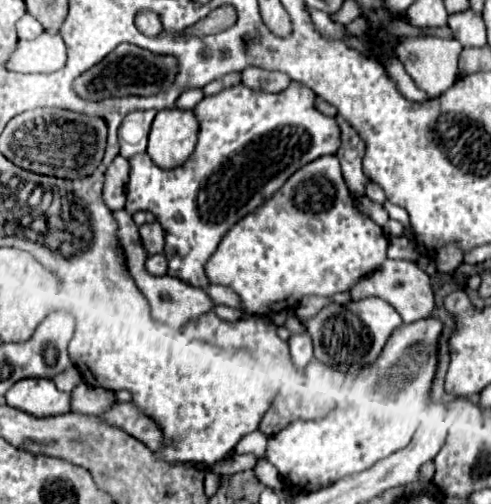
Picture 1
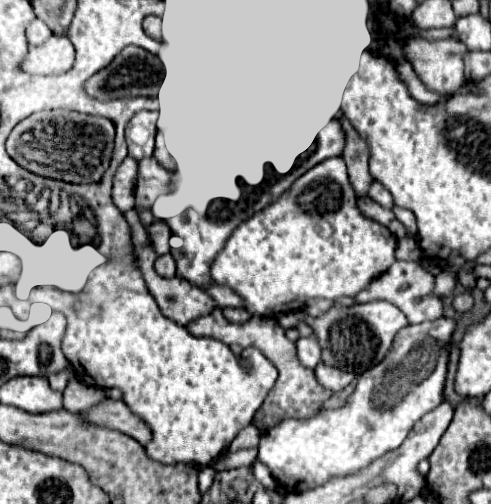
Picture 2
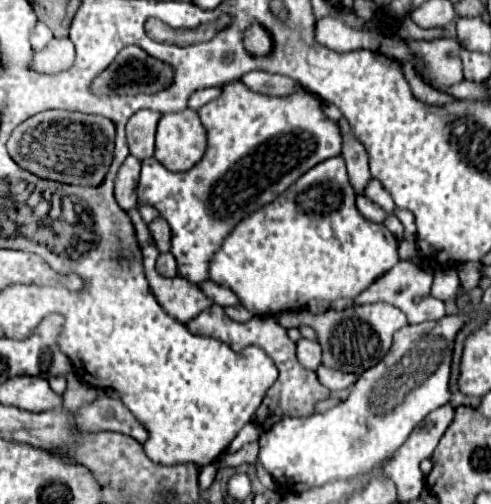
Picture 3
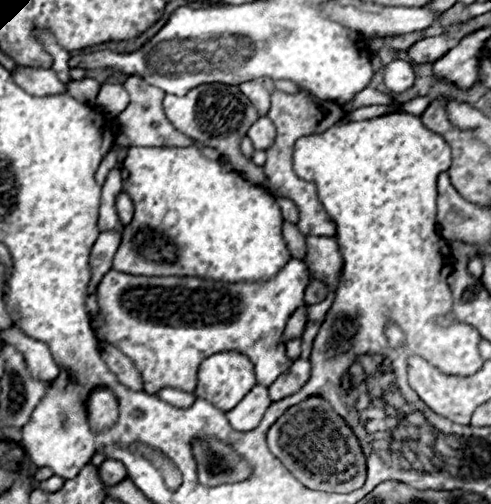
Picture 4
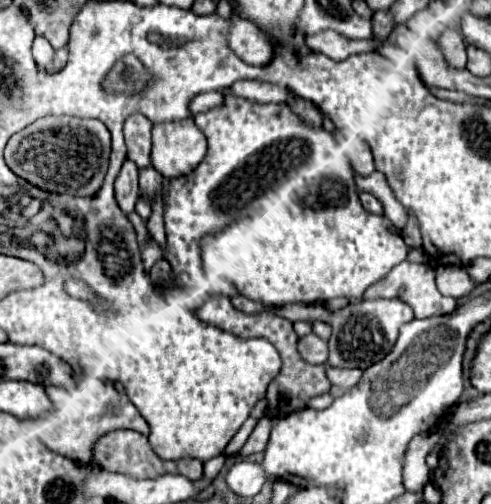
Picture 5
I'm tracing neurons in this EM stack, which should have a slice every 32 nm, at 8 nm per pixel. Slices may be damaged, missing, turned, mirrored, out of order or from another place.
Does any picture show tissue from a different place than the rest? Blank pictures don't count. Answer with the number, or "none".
none

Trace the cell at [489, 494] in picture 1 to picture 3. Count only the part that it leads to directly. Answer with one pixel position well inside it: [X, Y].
[486, 503]

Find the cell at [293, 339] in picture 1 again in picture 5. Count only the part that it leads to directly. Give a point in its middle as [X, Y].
[316, 352]

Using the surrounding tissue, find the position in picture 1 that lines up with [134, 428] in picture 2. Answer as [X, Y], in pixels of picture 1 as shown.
[141, 430]

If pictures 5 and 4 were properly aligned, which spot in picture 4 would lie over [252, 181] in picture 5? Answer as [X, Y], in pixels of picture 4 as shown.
[188, 303]

